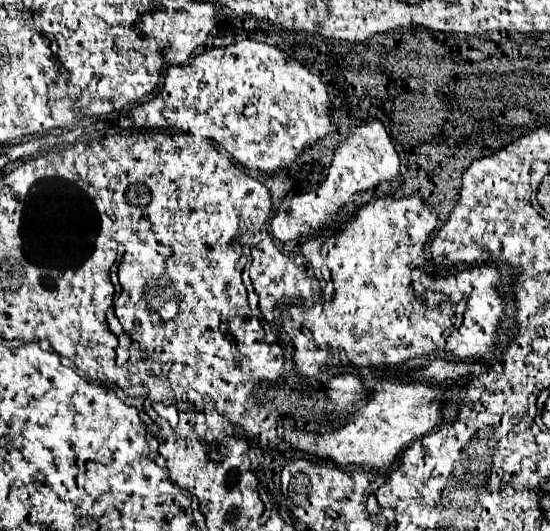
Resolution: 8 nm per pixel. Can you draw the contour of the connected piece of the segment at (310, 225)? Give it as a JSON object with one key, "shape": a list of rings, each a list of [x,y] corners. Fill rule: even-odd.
{"shape":[[[370,117],[364,123],[354,125],[350,129],[350,135],[344,141],[340,141],[340,145],[336,147],[326,181],[316,191],[286,197],[280,203],[280,207],[276,209],[270,221],[272,235],[278,241],[296,241],[298,237],[308,237],[308,235],[318,233],[320,229],[324,229],[328,223],[334,221],[334,213],[340,211],[354,193],[372,189],[378,183],[396,179],[398,167],[400,167],[398,153],[392,145],[392,139],[386,127],[378,119]]]}

